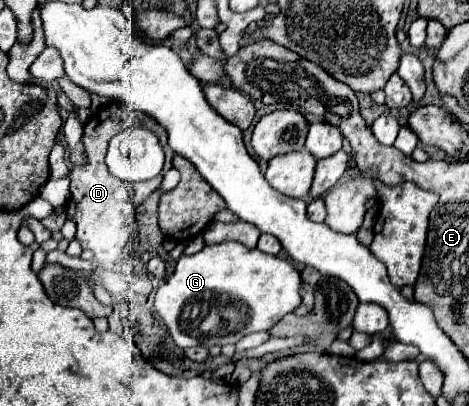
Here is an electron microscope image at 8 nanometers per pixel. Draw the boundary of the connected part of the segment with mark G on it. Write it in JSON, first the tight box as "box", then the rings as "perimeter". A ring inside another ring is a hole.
{"box":[155,242,301,348],"perimeter":[[[221,242],[221,244],[205,244],[197,254],[181,256],[173,276],[157,288],[155,294],[155,310],[165,322],[173,342],[181,348],[189,346],[225,346],[237,344],[243,336],[251,332],[271,330],[285,314],[293,312],[301,304],[301,272],[299,268],[279,256],[265,254],[257,248],[249,250],[239,242]],[[229,322],[229,338],[221,338],[225,334],[225,324]]]}

